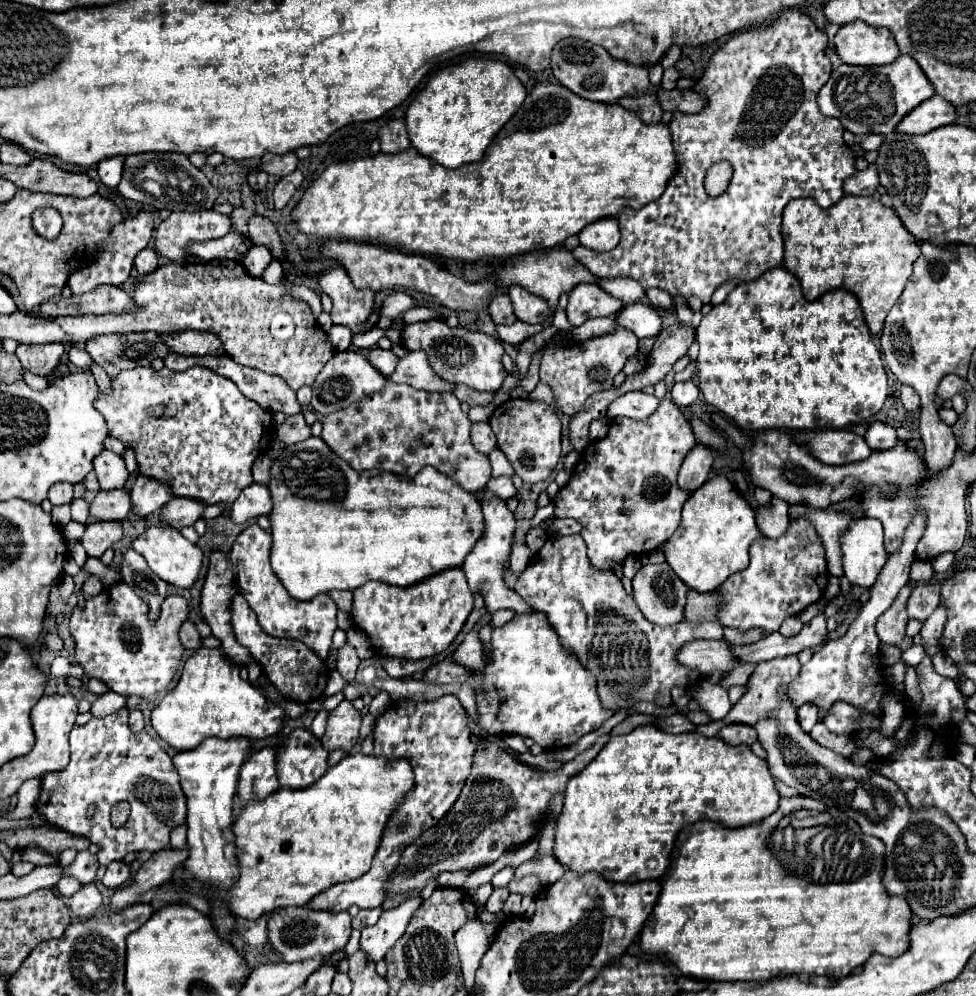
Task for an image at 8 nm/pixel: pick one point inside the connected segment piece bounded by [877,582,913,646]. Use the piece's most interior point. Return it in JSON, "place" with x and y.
{"place":[891,626]}

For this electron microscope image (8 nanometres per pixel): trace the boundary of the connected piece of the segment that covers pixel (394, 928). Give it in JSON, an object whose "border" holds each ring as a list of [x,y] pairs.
{"border":[[[413,894],[397,908],[385,910],[375,926],[361,930],[359,948],[365,952],[365,956],[369,956],[369,960],[379,962],[387,954],[395,940],[401,938],[401,934],[405,932],[405,926],[411,920],[413,912],[419,908],[419,904],[421,904],[419,896]]]}

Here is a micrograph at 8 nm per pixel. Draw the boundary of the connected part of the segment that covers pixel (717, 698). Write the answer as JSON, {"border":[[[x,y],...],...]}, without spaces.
{"border":[[[707,680],[695,686],[695,698],[701,704],[701,710],[711,716],[711,720],[723,720],[731,710],[731,702],[727,698],[727,690],[711,684]]]}

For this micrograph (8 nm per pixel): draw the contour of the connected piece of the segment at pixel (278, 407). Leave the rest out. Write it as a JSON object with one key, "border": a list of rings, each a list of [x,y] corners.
{"border":[[[169,354],[169,356],[165,358],[165,368],[173,370],[173,372],[181,372],[181,370],[187,370],[187,368],[193,368],[193,366],[205,366],[205,368],[209,368],[209,370],[213,370],[213,372],[217,372],[217,374],[229,378],[229,380],[233,380],[233,382],[239,386],[239,390],[241,390],[247,398],[255,400],[255,402],[257,402],[261,408],[265,408],[267,412],[283,412],[283,414],[287,414],[287,416],[301,414],[301,412],[303,412],[303,406],[297,402],[295,392],[283,382],[283,378],[279,378],[279,376],[269,376],[269,374],[265,374],[265,372],[257,372],[257,370],[253,370],[253,368],[241,366],[241,364],[233,362],[229,356],[221,356],[221,358],[205,356],[205,358],[201,358],[201,356]]]}

